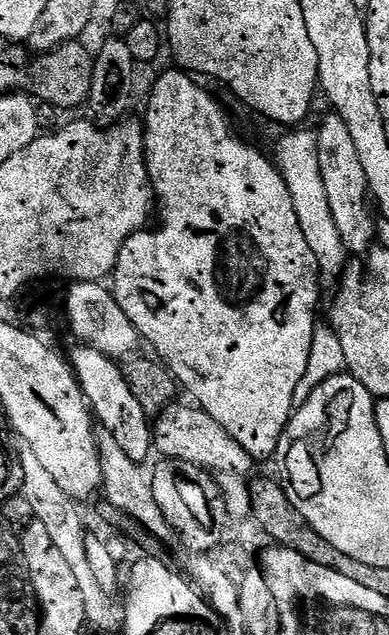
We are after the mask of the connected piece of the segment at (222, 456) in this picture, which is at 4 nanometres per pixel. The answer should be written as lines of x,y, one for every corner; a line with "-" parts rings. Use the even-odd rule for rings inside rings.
173,403
160,412
154,421
154,449
161,458
170,461
185,461
194,463
198,467
217,475
220,473
233,473
243,478
249,476
254,465
254,459
214,420
206,410
195,404
180,405

